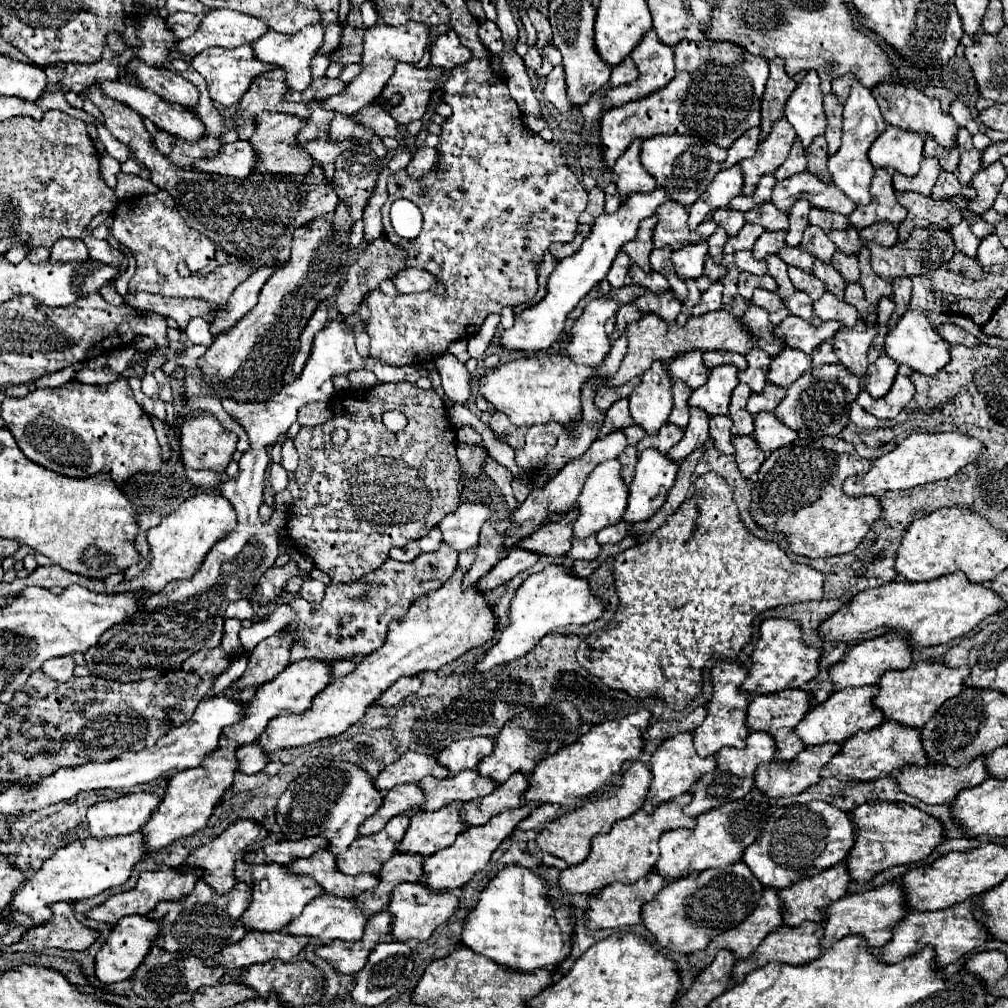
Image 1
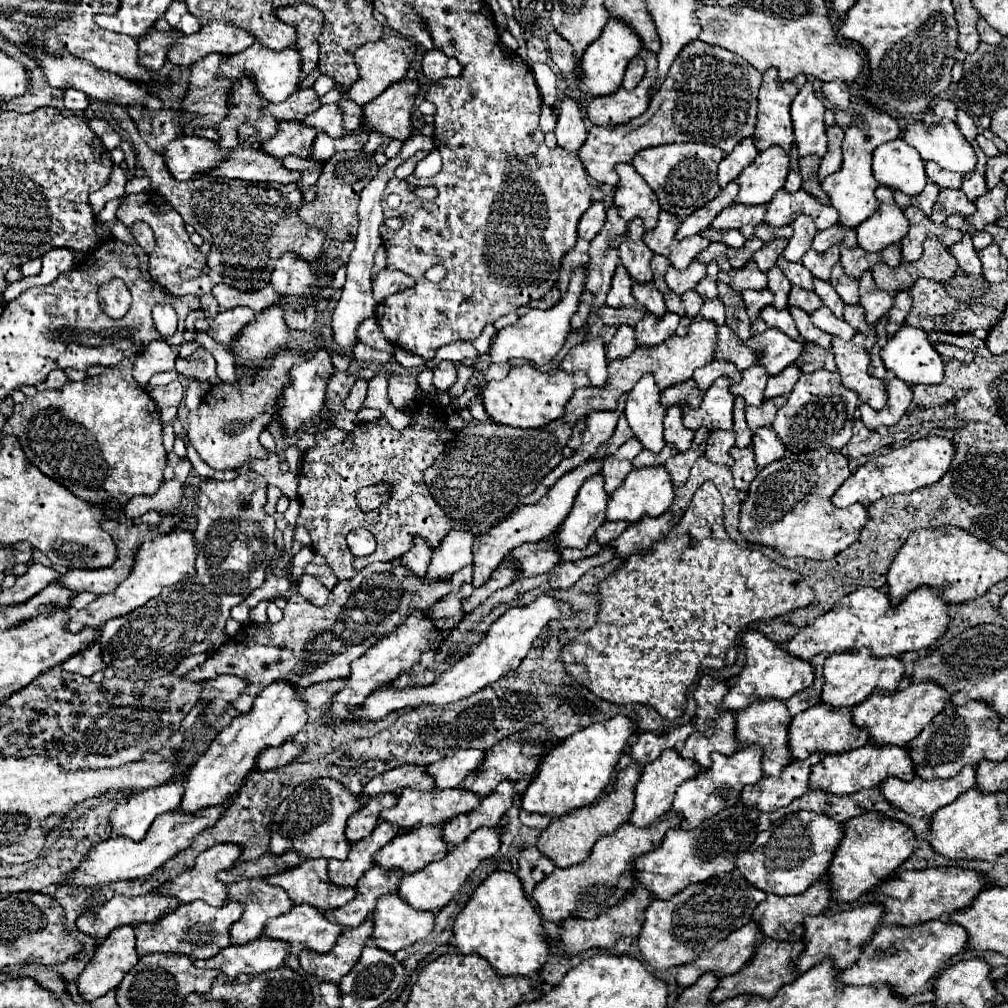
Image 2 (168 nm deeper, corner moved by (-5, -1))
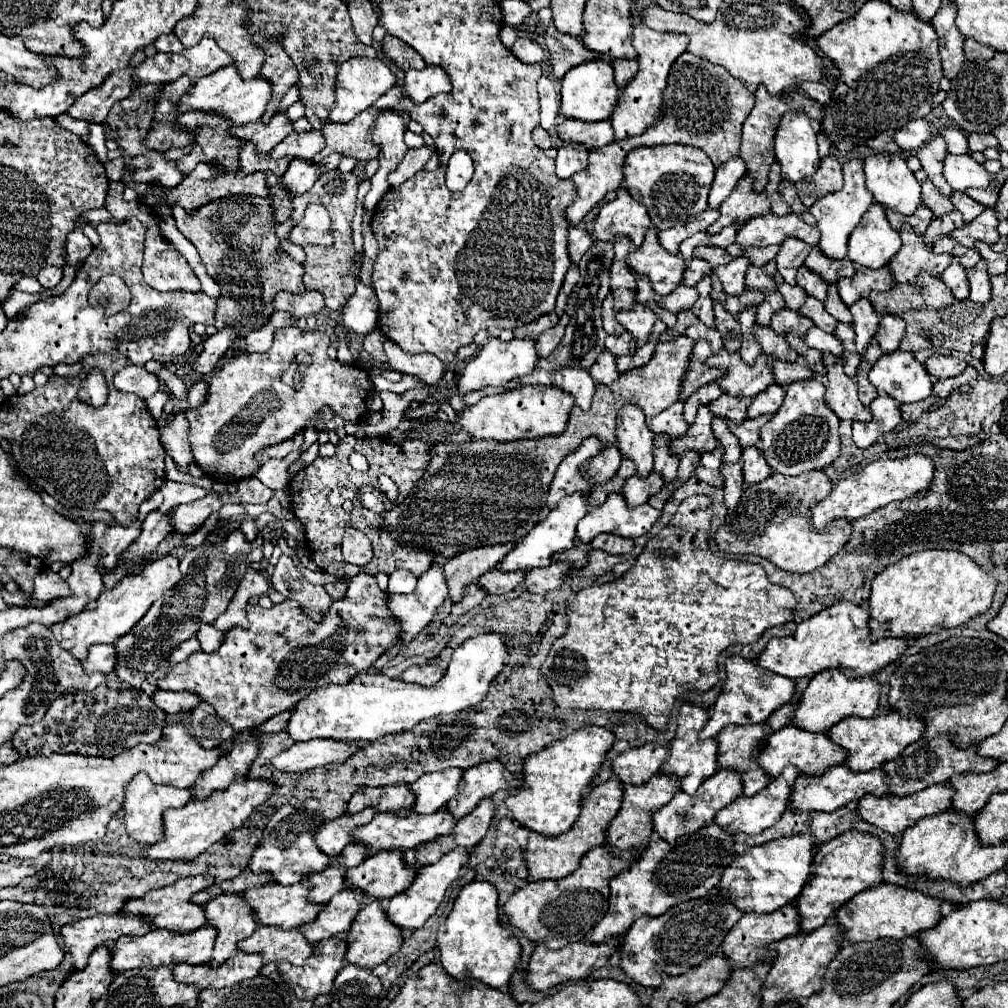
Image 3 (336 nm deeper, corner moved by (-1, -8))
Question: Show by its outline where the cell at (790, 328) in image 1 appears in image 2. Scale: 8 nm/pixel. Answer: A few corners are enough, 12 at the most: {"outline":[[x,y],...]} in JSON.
{"outline":[[777,328],[751,336],[773,376],[797,362],[805,342]]}

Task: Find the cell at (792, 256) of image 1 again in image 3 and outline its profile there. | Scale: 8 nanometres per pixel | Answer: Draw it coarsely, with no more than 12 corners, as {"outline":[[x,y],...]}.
{"outline":[[779,273],[773,277],[785,307],[799,311],[807,293],[799,285],[785,285]]}

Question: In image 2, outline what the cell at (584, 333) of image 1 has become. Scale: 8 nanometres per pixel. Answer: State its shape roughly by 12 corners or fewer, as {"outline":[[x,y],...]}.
{"outline":[[601,338],[577,344],[563,358],[567,372],[587,372],[593,386],[609,376]]}

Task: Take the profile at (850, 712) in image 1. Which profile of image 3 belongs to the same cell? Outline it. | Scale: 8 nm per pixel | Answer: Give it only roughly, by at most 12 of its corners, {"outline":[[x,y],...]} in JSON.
{"outline":[[787,725],[767,737],[757,763],[769,777],[785,765],[821,775],[845,761],[825,733]]}

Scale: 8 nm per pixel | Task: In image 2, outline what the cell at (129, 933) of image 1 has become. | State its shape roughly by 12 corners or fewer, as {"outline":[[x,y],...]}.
{"outline":[[135,928],[105,938],[77,978],[85,1000],[117,988],[139,962]]}

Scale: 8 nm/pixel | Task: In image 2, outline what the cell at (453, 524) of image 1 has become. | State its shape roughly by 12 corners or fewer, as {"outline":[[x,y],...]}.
{"outline":[[449,530],[433,550],[427,580],[473,562],[475,534]]}

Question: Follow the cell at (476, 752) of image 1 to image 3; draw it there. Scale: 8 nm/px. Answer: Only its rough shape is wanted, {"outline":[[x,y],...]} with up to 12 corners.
{"outline":[[463,769],[419,777],[413,813],[437,813],[457,793]]}

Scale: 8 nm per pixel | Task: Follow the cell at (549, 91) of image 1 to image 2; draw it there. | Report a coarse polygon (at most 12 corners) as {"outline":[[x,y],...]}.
{"outline":[[561,98],[555,136],[565,150],[579,152],[587,138],[579,104]]}

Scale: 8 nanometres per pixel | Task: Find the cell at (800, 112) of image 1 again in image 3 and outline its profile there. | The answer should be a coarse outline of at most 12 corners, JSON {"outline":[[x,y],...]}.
{"outline":[[785,113],[775,161],[797,183],[819,167],[817,133],[803,113]]}

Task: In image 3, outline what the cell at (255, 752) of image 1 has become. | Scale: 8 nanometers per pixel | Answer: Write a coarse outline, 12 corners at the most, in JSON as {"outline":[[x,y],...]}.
{"outline":[[313,739],[291,745],[271,763],[309,771],[345,763],[359,743]]}

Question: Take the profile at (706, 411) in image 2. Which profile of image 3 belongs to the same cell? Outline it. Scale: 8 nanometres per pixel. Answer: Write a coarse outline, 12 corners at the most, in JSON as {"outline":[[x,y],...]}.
{"outline":[[705,405],[685,437],[669,443],[673,455],[709,453],[719,447],[711,433],[713,413]]}

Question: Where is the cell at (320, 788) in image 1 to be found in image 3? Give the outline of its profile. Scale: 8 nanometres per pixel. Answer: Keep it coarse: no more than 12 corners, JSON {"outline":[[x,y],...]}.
{"outline":[[283,805],[249,859],[253,873],[293,885],[329,867],[311,809]]}

